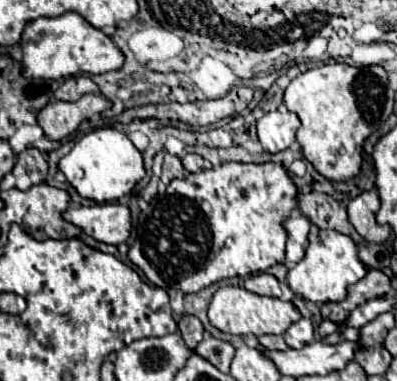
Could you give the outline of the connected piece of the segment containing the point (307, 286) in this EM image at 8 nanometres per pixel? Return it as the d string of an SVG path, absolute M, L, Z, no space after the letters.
M312 226L308 240L310 246L304 260L288 270L288 286L296 294L312 302L342 302L342 298L346 298L346 288L368 274L368 266L358 258L356 244L352 242L352 238L336 230L322 230L316 226Z

